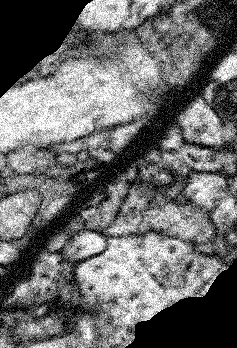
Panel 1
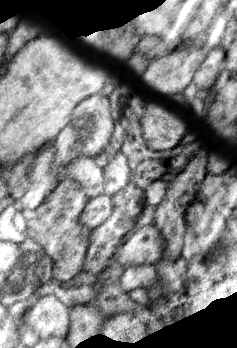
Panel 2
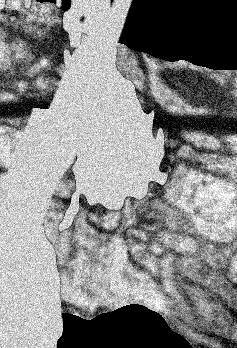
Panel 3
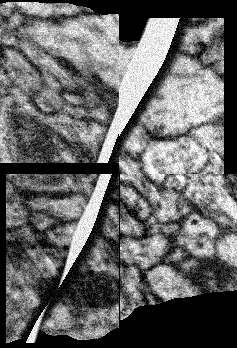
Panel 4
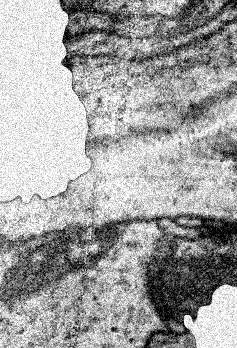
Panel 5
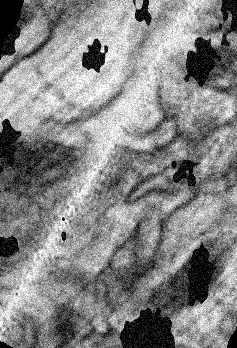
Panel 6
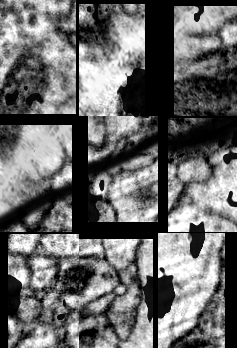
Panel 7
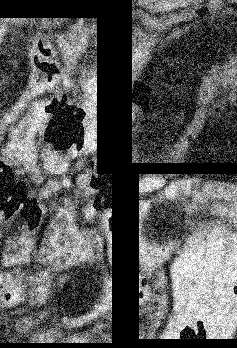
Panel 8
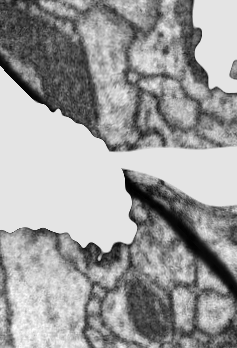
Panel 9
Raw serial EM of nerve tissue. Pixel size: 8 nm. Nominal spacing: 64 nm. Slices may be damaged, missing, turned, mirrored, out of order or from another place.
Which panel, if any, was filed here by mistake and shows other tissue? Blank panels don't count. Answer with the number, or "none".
5

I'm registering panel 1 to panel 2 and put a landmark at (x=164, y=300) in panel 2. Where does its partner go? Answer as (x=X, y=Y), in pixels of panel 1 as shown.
(x=235, y=240)

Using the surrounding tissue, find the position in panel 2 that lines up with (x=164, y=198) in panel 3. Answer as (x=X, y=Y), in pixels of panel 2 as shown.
(x=146, y=115)

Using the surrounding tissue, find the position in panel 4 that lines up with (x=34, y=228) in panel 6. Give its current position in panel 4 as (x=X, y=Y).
(x=28, y=118)

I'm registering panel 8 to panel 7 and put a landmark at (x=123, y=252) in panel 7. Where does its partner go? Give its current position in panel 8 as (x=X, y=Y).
(x=154, y=262)

